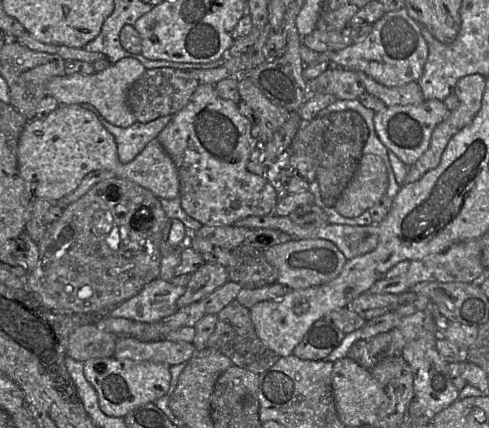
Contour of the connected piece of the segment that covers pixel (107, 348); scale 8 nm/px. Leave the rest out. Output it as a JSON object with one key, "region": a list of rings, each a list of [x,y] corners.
{"region":[[[96,324],[81,325],[69,337],[67,355],[83,363],[89,359],[112,357],[118,337],[99,329]]]}

